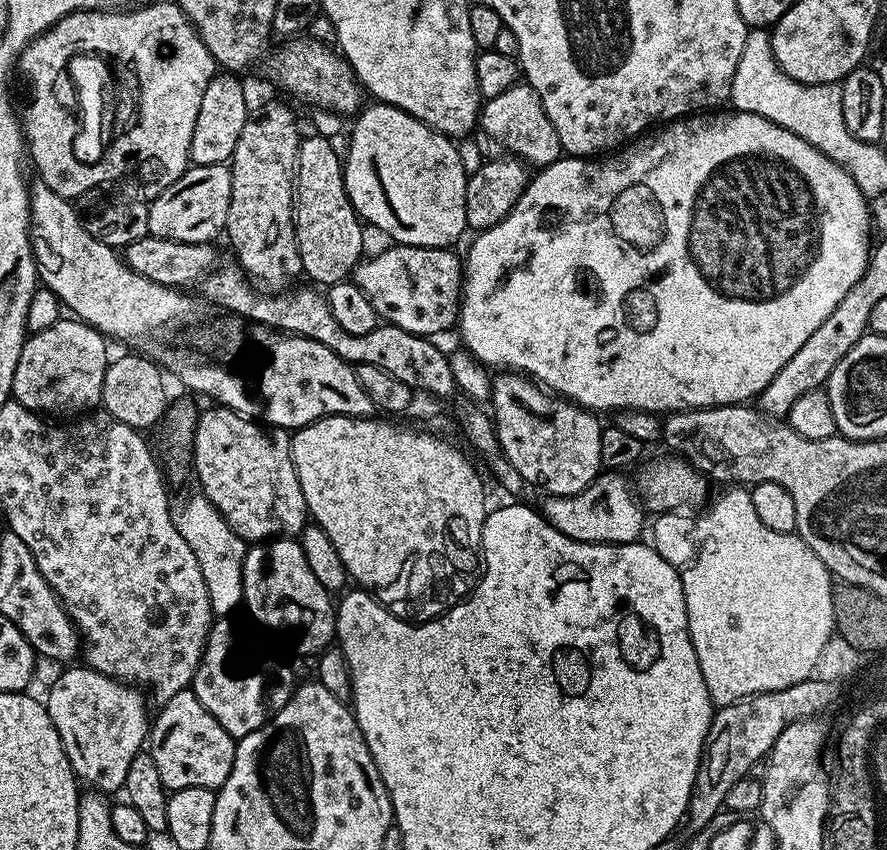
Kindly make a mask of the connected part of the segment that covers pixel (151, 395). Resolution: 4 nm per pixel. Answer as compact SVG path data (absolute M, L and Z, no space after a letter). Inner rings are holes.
M132 354L136 356L120 356L111 361L106 370L106 378L102 382L103 411L113 416L118 422L137 430L144 428L155 429L163 420L168 411L170 395L164 389L164 376L161 365L147 360L147 355ZM161 372L161 373L160 373ZM164 375L164 376L163 376Z

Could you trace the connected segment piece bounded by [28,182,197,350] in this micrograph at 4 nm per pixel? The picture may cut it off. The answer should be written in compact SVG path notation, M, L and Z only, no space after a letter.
M36 182L31 185L28 201L28 237L32 239L32 257L36 259L39 283L52 291L59 298L61 305L67 311L68 308L72 311L69 313L75 319L97 328L105 338L133 344L136 347L133 349L136 350L148 350L144 348L166 343L178 328L195 318L195 295L187 296L187 291L167 288L158 282L150 282L150 278L142 278L142 274L134 274L134 270L130 270L130 266L117 249L106 246L106 242L98 242L98 238L94 238L91 227L85 221L84 224L80 221L80 216L76 213L76 204L71 199L59 197L50 190L50 186Z

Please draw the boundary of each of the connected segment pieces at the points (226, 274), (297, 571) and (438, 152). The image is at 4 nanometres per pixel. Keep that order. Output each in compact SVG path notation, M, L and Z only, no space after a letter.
M235 262L217 263L198 284L201 297L204 295L210 303L232 312L228 314L233 317L243 318L245 321L257 320L260 324L281 328L281 333L305 336L314 342L322 342L322 346L334 350L334 354L338 354L349 364L378 366L394 374L398 382L406 382L406 386L410 386L417 393L429 392L432 396L448 396L457 391L454 370L450 370L446 352L429 337L415 336L387 322L381 323L365 336L346 334L346 330L342 330L342 326L334 322L334 314L330 314L327 295L315 287L307 287L296 288L293 292L281 290L275 294L265 294L254 287L244 269Z
M273 538L256 542L244 553L242 562L243 607L264 628L284 636L296 652L315 657L333 643L336 635L336 609L333 597L314 578L306 554L296 538Z
M372 102L369 108L368 106L369 104L355 117L356 125L353 126L352 137L348 140L348 153L345 151L342 156L344 189L354 206L356 215L360 217L365 225L371 226L373 224L378 231L385 232L389 236L389 241L397 244L409 244L410 246L422 246L423 248L452 248L455 245L455 240L468 228L466 222L466 186L468 185L469 173L464 171L460 161L459 147L449 137L440 132L435 132L430 125L423 124L421 120L406 114L400 108L379 102Z

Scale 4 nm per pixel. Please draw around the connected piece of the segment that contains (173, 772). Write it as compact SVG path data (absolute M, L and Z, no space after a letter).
M191 687L183 688L174 698L159 705L146 741L154 758L154 766L158 766L158 778L162 778L165 789L169 793L187 788L210 788L219 790L230 778L230 770L234 766L234 754L237 741L222 730L218 718L198 702L196 693Z

